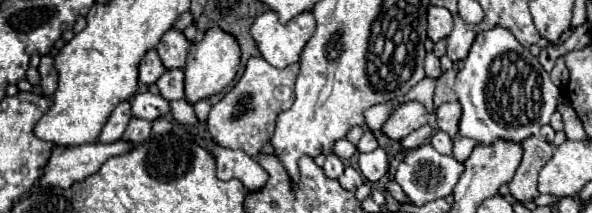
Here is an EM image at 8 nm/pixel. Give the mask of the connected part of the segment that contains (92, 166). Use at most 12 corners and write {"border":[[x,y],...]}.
{"border":[[136,144],[56,146],[40,184],[70,188]]}

